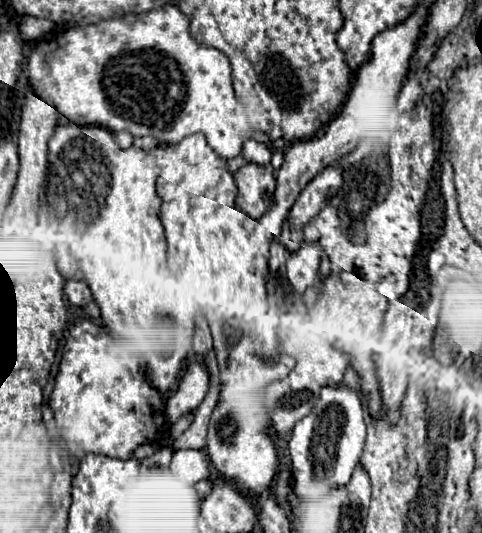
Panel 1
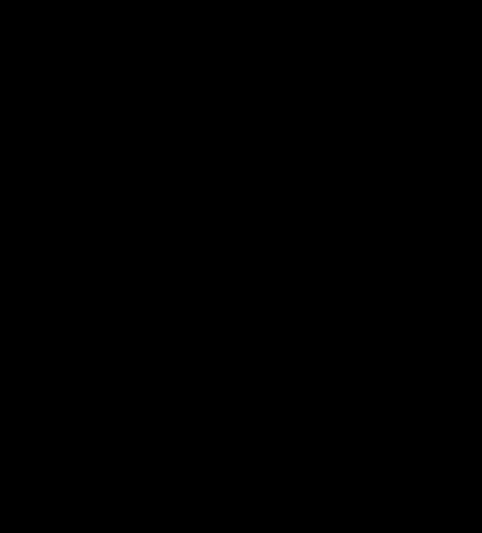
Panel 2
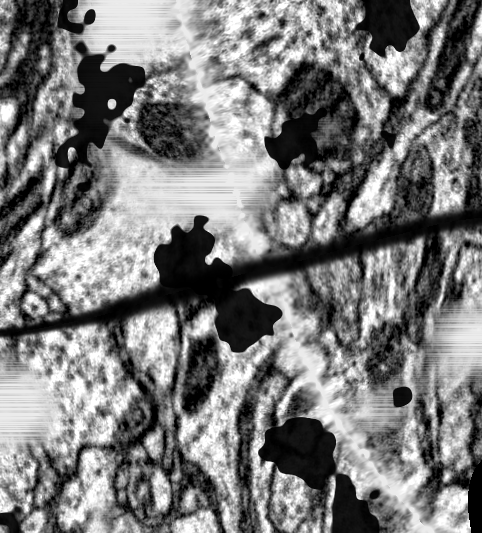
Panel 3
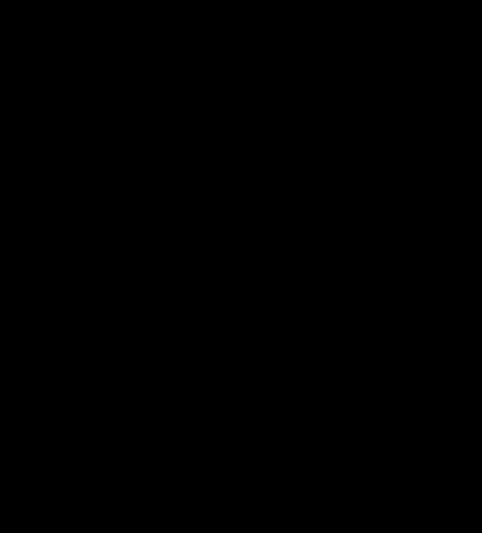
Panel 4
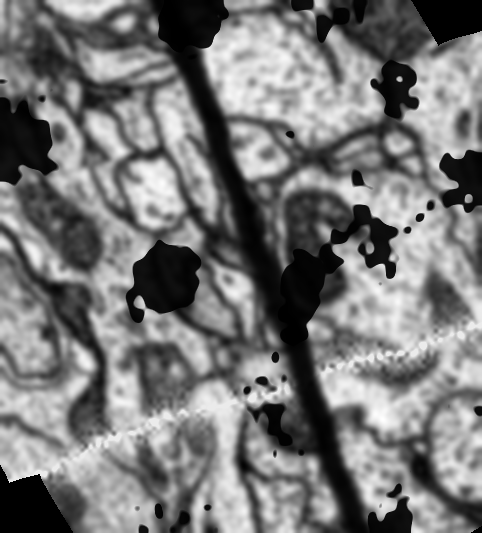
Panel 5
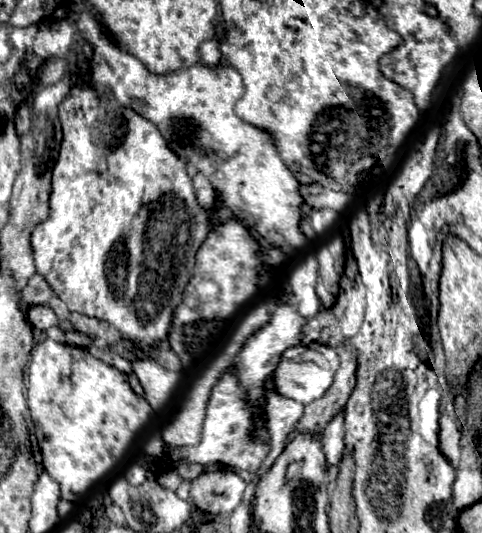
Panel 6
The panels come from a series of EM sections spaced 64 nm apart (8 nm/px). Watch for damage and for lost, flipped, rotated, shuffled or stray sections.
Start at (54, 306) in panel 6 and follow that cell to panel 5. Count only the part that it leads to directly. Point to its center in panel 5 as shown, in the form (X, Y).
(412, 164)

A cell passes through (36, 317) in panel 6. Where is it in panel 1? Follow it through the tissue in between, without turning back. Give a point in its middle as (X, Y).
(79, 294)

